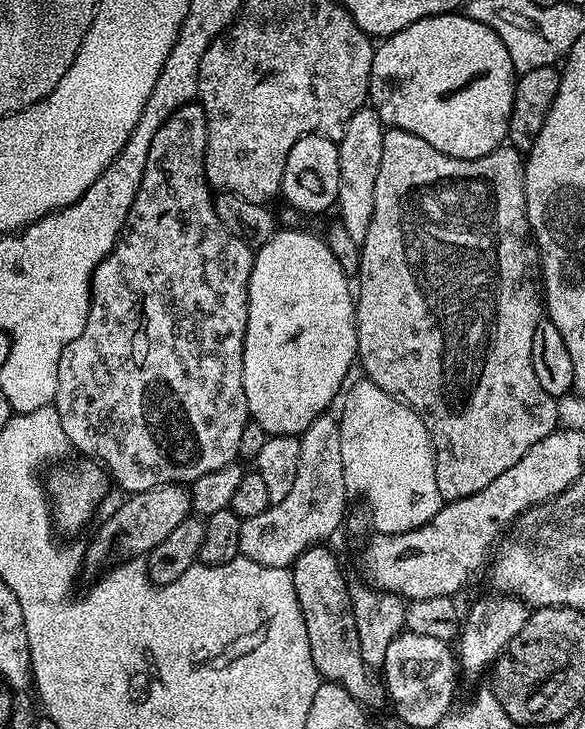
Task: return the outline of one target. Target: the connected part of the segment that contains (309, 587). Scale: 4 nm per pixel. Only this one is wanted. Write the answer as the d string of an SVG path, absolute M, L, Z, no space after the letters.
M315 546L305 550L295 561L290 571L294 578L294 594L298 594L298 606L302 606L302 614L306 622L306 638L310 638L310 656L314 658L314 666L318 674L329 684L342 686L350 698L354 698L365 709L385 707L386 689L383 679L378 678L373 669L368 668L362 660L359 650L358 629L354 622L354 610L348 593L348 576L340 569L340 560L328 549L328 546Z

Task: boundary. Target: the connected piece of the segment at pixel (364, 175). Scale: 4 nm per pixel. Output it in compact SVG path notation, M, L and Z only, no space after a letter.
M365 106L354 114L354 118L350 118L350 122L346 122L346 130L338 141L338 198L335 207L340 208L339 223L359 245L364 243L366 230L370 230L370 218L374 214L374 182L378 182L378 170L382 166L382 138L385 131L386 125L378 118L376 111Z

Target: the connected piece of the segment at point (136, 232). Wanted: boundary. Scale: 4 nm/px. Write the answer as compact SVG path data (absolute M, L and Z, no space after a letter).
M199 102L182 105L178 110L174 110L174 114L170 114L170 118L166 118L166 122L162 122L161 128L158 129L158 134L154 134L154 142L150 142L150 154L146 157L146 174L142 174L142 186L138 186L138 194L134 198L134 206L130 206L130 214L126 218L124 229L120 232L120 237L116 239L116 245L113 246L111 254L92 272L92 303L88 306L85 329L82 330L82 334L78 335L78 338L75 338L62 350L61 360L58 362L57 394L54 406L58 410L58 418L62 418L62 430L66 430L68 443L75 451L76 448L80 451L79 455L81 457L94 460L97 464L103 466L110 477L111 483L115 487L117 484L124 491L124 494L150 490L154 486L162 486L163 484L187 485L191 481L202 478L202 474L210 474L210 470L218 470L222 466L233 463L240 454L238 441L242 438L242 430L250 422L246 390L244 389L244 339L246 338L246 322L248 321L248 283L252 273L254 252L245 240L230 234L230 230L226 230L226 226L222 226L222 222L218 218L214 189L209 184L204 173L204 147L207 145L208 123L206 122L204 108Z

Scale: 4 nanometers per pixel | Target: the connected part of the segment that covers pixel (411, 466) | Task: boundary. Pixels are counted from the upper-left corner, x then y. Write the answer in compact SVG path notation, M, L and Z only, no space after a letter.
M360 378L350 388L343 393L344 409L338 412L342 434L342 466L349 493L361 492L364 495L364 500L368 503L371 527L376 528L377 533L389 536L414 530L430 522L430 518L438 514L442 501L438 494L438 481L434 479L436 451L432 448L430 434L422 418L418 418L416 411L404 401L386 394L386 390L382 390L373 380Z

